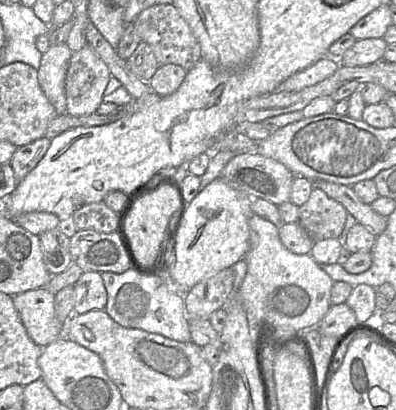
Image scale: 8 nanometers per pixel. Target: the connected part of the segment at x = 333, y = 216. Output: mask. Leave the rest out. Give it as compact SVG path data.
M314 187L307 202L299 207L299 223L314 242L339 238L347 218L346 208L326 192Z

